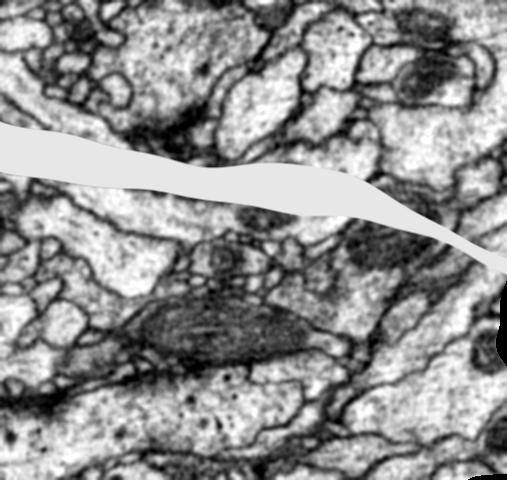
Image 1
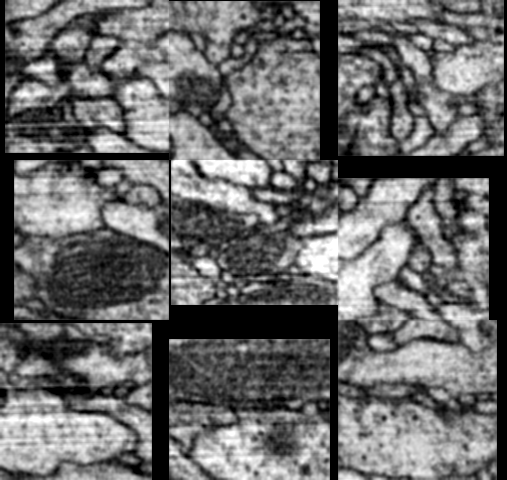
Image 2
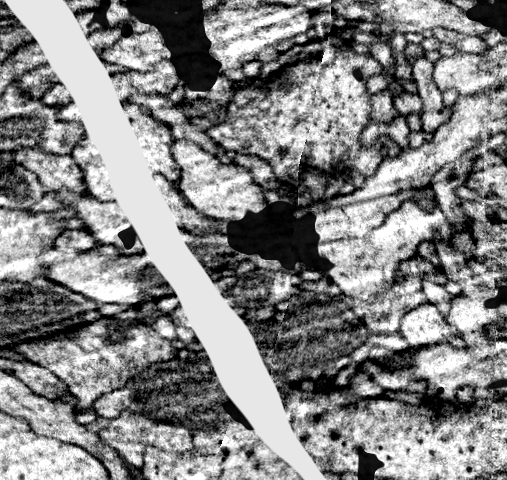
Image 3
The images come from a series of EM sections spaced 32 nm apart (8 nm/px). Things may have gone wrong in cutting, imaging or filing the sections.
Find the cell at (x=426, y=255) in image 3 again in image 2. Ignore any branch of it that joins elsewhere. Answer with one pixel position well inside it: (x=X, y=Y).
(x=420, y=260)

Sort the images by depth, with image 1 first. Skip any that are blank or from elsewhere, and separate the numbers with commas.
1, 3, 2

